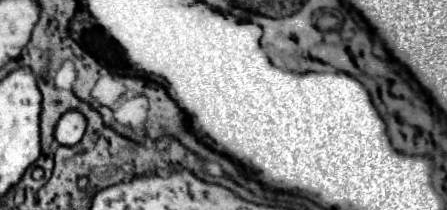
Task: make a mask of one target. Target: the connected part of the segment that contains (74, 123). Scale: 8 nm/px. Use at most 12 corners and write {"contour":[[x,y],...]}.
{"contour":[[66,112],[56,124],[54,138],[62,146],[80,142],[86,120]]}

